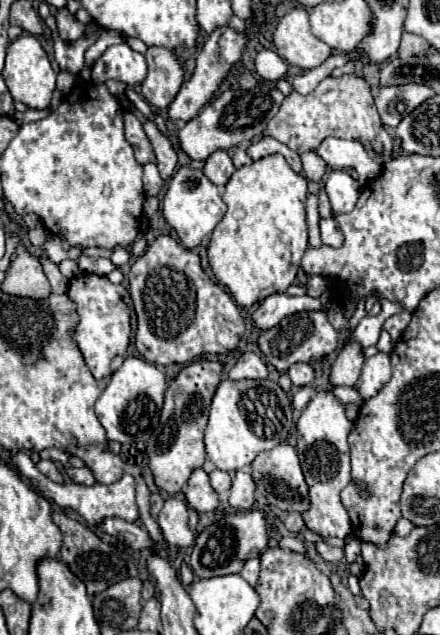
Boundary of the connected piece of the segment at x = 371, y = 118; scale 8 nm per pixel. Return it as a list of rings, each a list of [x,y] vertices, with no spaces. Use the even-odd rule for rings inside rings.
[[[343,74],[343,76],[327,76],[311,94],[299,94],[291,92],[285,96],[279,112],[273,116],[271,124],[265,128],[261,136],[255,136],[255,140],[263,136],[273,136],[275,140],[287,144],[291,150],[297,154],[303,154],[307,150],[315,150],[323,138],[335,136],[335,138],[345,138],[345,140],[357,140],[363,146],[373,148],[375,152],[381,154],[391,154],[395,148],[393,138],[387,134],[383,128],[373,94],[369,84],[353,74]]]

